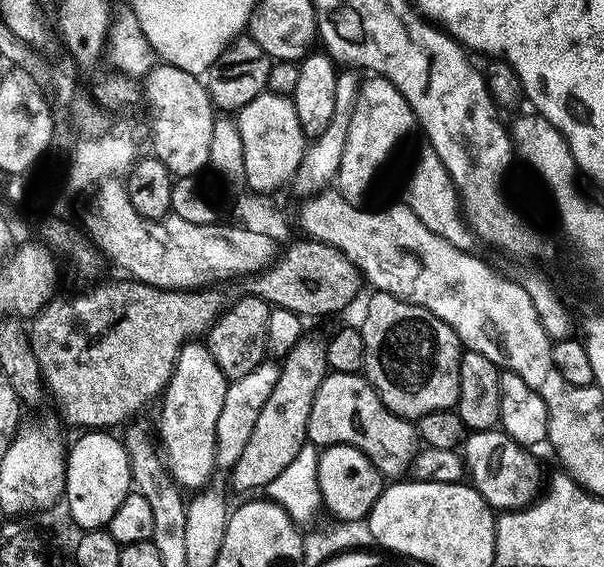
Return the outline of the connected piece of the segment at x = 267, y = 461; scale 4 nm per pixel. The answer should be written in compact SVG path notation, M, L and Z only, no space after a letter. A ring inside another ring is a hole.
M303 336L285 355L279 366L279 380L275 380L275 388L271 388L271 396L267 396L267 404L263 404L263 412L259 412L259 420L255 420L255 429L239 455L239 460L231 471L231 486L237 490L253 490L256 486L267 488L295 456L307 444L309 429L307 420L311 416L311 404L315 404L315 392L319 392L319 384L323 384L329 365L325 359L325 342Z

